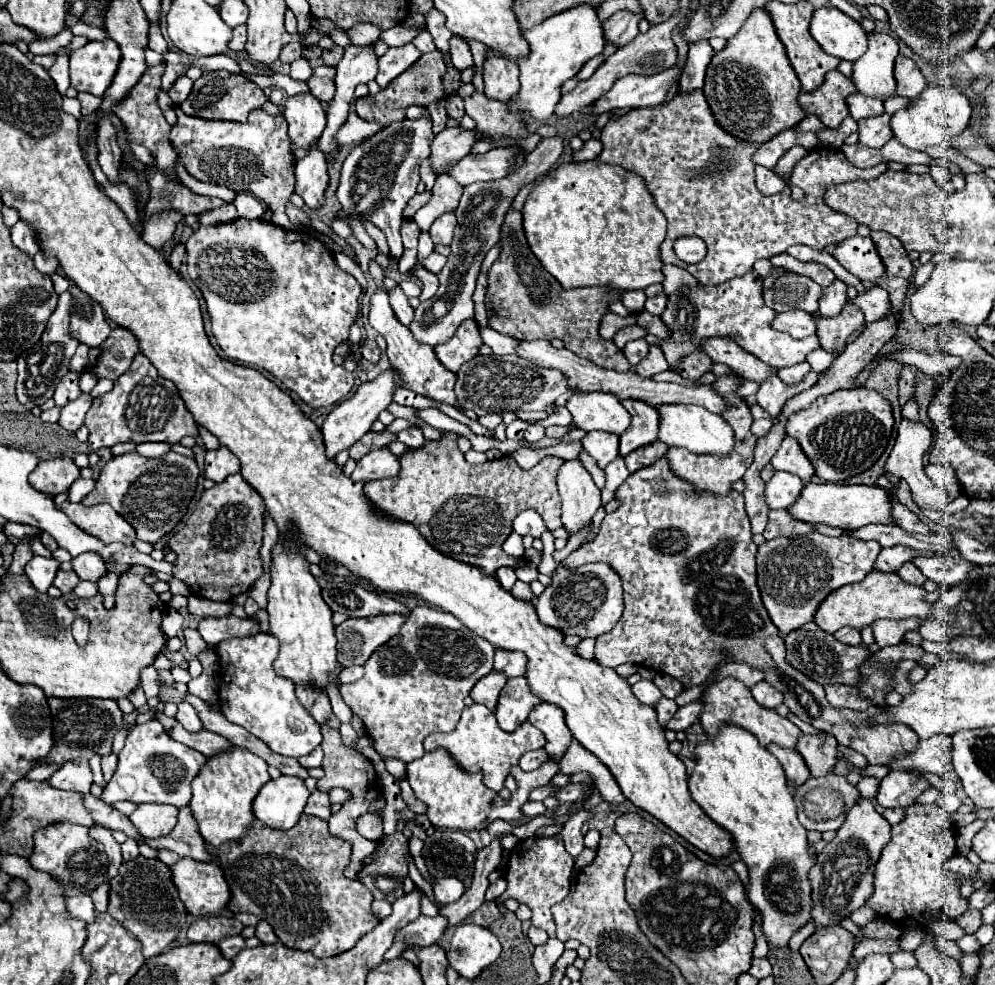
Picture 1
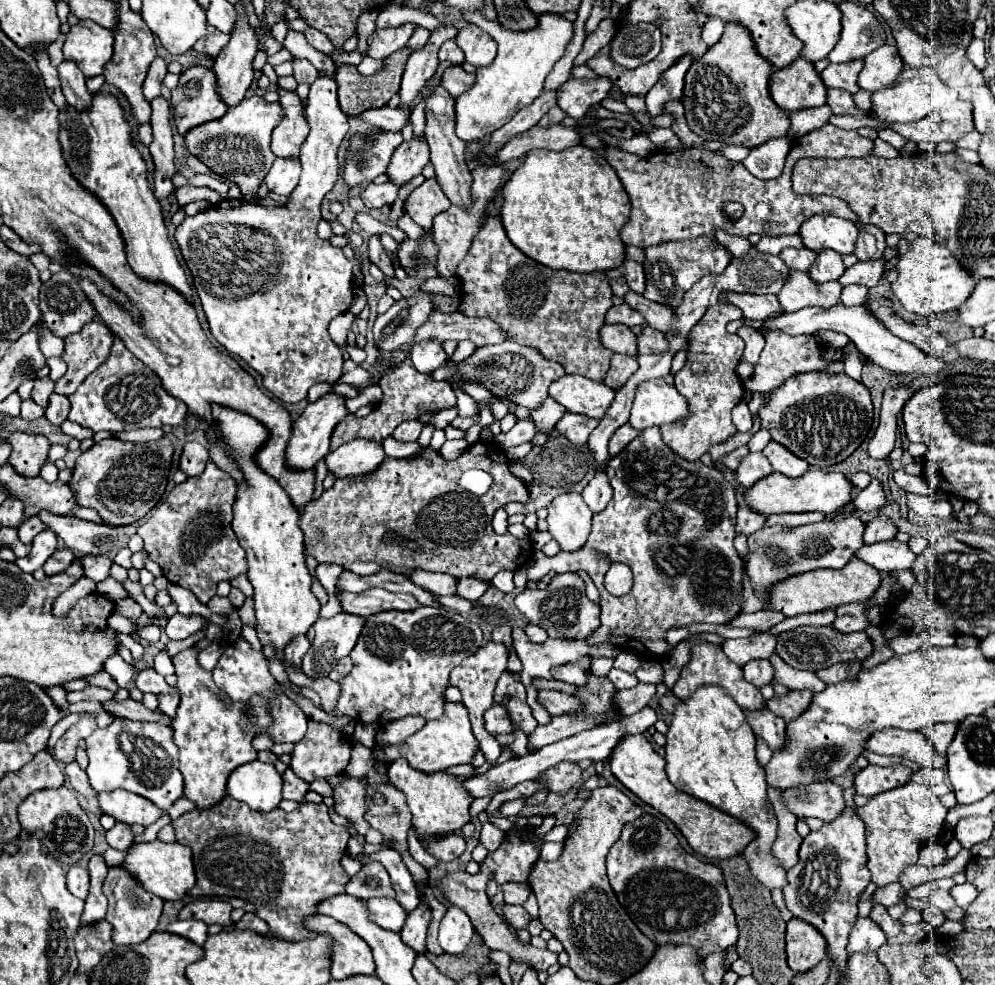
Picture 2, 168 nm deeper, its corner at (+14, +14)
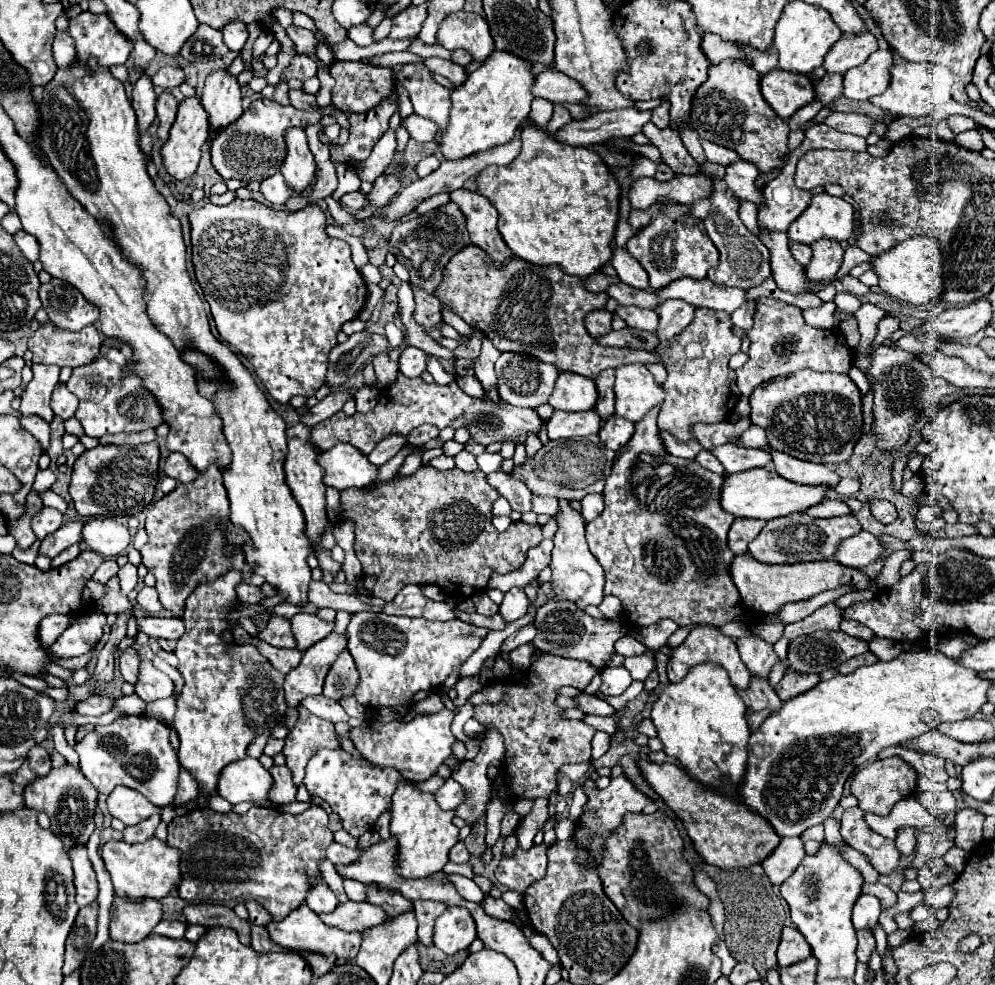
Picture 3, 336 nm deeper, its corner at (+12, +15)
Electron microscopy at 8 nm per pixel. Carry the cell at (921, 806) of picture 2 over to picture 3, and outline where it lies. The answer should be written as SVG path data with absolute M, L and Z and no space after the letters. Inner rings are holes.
M859 806L847 808L841 818L841 836L851 848L859 850L879 874L889 876L899 866L901 854L895 840L871 830L871 826L865 822L865 814L867 812L863 812Z

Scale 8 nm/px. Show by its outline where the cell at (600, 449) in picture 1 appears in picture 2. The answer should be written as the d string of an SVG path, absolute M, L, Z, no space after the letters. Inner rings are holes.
M565 413L557 425L555 431L559 431L563 437L567 437L569 441L573 441L573 445L583 445L587 443L591 431L597 427L599 419L593 417L581 417L577 413Z

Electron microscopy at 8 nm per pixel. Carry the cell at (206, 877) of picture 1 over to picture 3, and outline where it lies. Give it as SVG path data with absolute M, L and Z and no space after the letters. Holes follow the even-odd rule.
M155 836L141 844L127 844L127 842L111 840L101 848L101 858L111 874L117 896L125 896L125 898L133 898L133 900L137 900L137 898L161 900L173 888L177 888L179 880L181 880L179 848L173 848Z

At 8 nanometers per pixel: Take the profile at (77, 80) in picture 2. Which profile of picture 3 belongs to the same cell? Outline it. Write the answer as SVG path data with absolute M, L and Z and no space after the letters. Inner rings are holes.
M57 32L53 42L53 56L57 68L71 68L75 64L75 44L67 32Z

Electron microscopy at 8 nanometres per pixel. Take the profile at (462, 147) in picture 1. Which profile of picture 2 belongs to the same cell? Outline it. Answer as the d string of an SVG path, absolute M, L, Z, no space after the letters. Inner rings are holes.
M417 139L405 141L395 149L387 177L395 185L403 185L413 177L417 177L427 163L429 163L427 141L417 141Z

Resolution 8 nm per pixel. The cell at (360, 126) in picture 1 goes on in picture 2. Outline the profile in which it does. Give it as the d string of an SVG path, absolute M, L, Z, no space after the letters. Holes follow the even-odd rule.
M381 107L381 109L369 109L359 115L361 121L381 127L383 131L401 131L409 123L409 115L401 113L401 109Z

